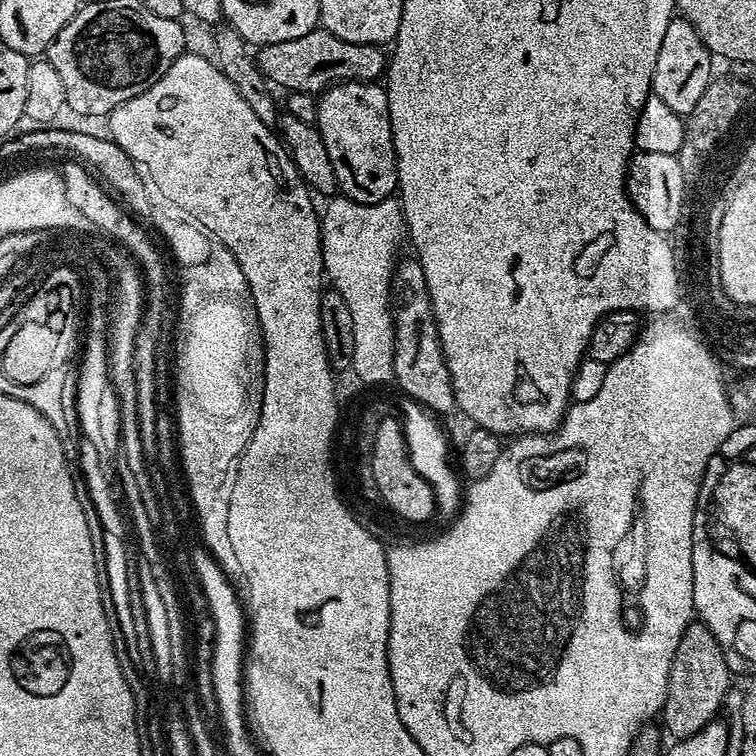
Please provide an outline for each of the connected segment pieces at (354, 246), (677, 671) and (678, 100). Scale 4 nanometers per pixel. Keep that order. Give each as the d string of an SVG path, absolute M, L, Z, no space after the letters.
M337 194L327 201L320 216L320 245L327 283L346 302L354 322L354 354L351 374L364 384L384 384L393 379L394 322L392 273L398 263L396 251L406 236L404 209L399 199L363 204Z
M693 622L682 634L682 642L678 642L678 650L674 654L674 662L670 666L668 679L668 696L664 699L662 717L663 731L669 732L676 740L685 740L702 726L717 719L718 710L725 707L725 700L730 689L730 673L726 666L726 658L722 654L722 646L718 646L718 638L702 622Z
M674 18L666 26L666 35L662 38L662 46L658 46L658 62L654 66L652 79L652 95L662 98L674 114L687 117L697 105L702 94L706 93L708 84L714 79L712 72L714 57L708 47L698 38L698 30L689 20Z

